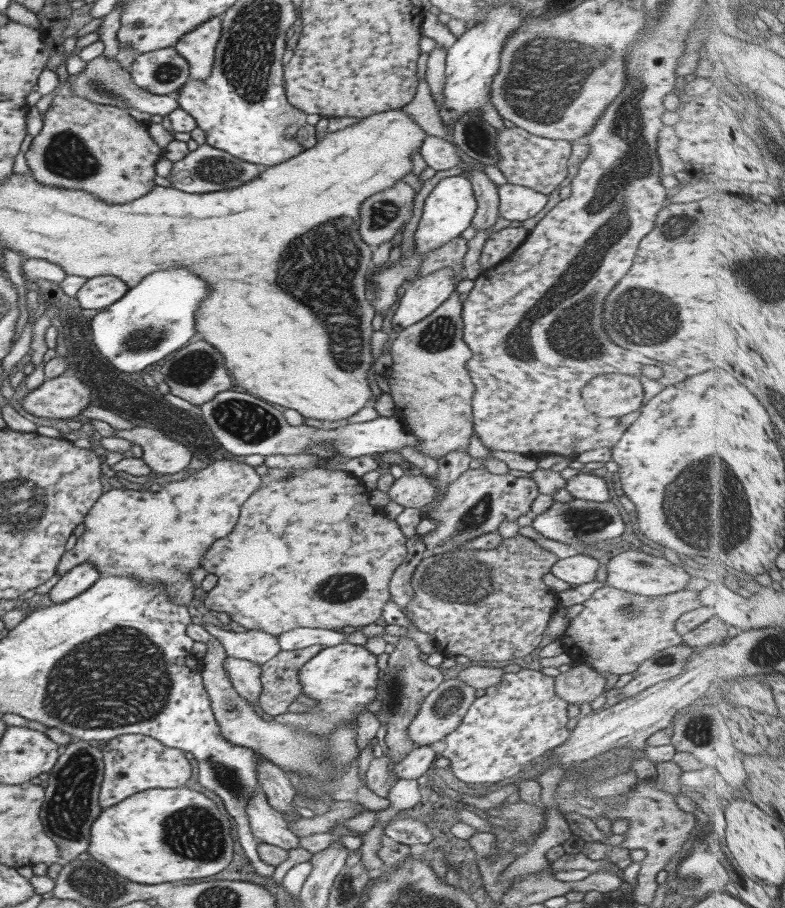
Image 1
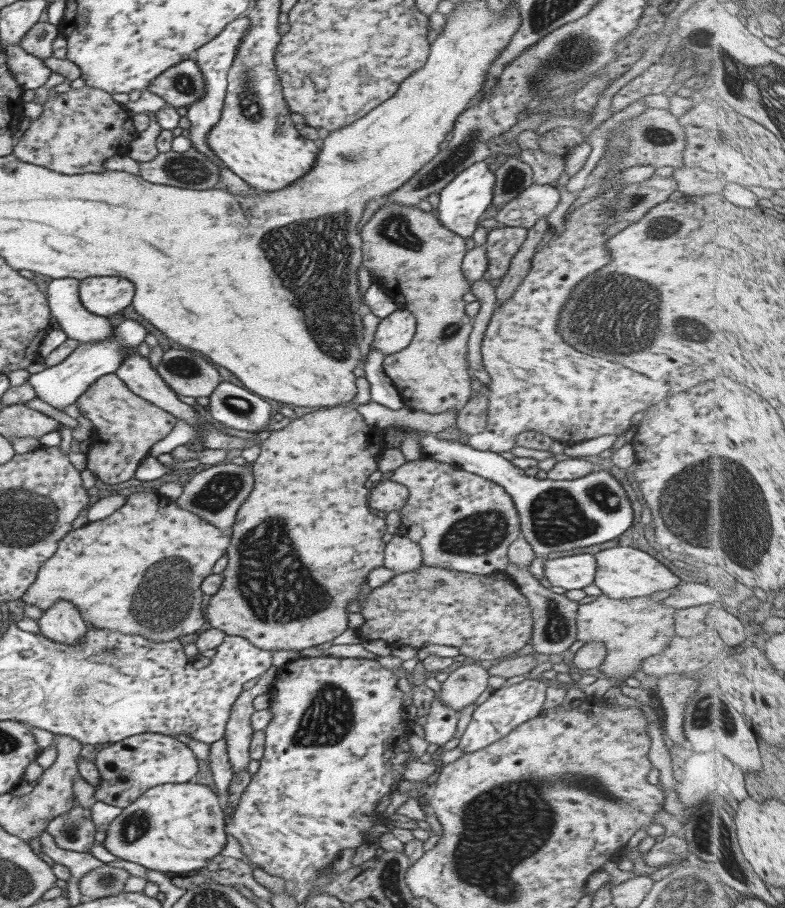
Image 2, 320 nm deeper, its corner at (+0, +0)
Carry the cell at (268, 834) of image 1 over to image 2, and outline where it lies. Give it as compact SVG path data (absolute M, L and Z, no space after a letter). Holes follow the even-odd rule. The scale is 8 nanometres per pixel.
M271 665L267 672L257 677L258 681L249 689L242 690L231 705L227 722L224 726L227 759L232 775L247 770L250 762L250 741L254 733L250 727L250 716L254 713L251 701L259 694L266 694L270 689L276 670Z

